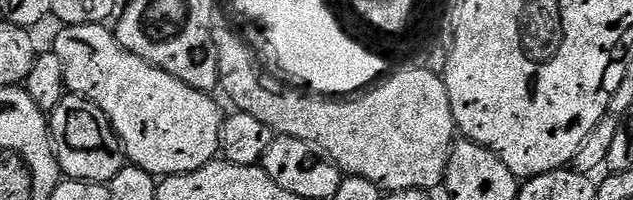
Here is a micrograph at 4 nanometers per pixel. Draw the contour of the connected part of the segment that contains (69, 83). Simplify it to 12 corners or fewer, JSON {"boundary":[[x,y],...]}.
{"boundary":[[63,26],[67,92],[108,117],[155,177],[215,162],[215,96],[128,53]]}

